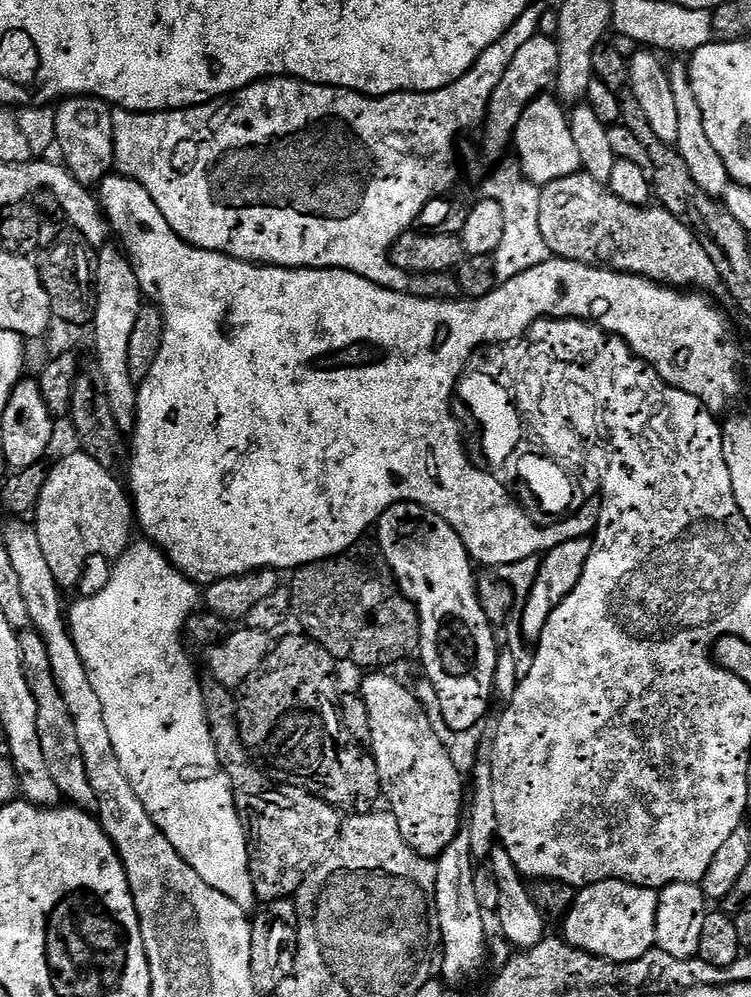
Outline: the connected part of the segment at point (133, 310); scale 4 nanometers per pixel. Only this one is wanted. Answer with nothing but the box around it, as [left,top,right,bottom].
[91,247,142,434]

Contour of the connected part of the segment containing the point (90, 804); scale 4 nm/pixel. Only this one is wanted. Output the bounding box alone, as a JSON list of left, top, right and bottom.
[19,630,95,810]

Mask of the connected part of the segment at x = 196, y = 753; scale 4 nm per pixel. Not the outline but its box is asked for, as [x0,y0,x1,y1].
[67,539,258,913]

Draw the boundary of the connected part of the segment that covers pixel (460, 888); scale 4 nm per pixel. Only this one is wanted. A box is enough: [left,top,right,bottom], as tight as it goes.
[436,834,485,981]

